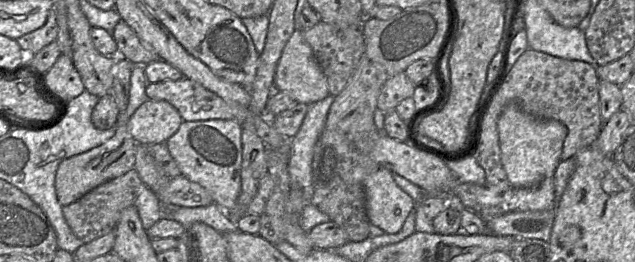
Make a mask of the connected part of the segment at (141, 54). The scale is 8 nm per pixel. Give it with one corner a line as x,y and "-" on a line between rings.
120,21
111,33
116,46
117,55
135,65
146,65
158,60
157,55
146,47
137,34
124,22

